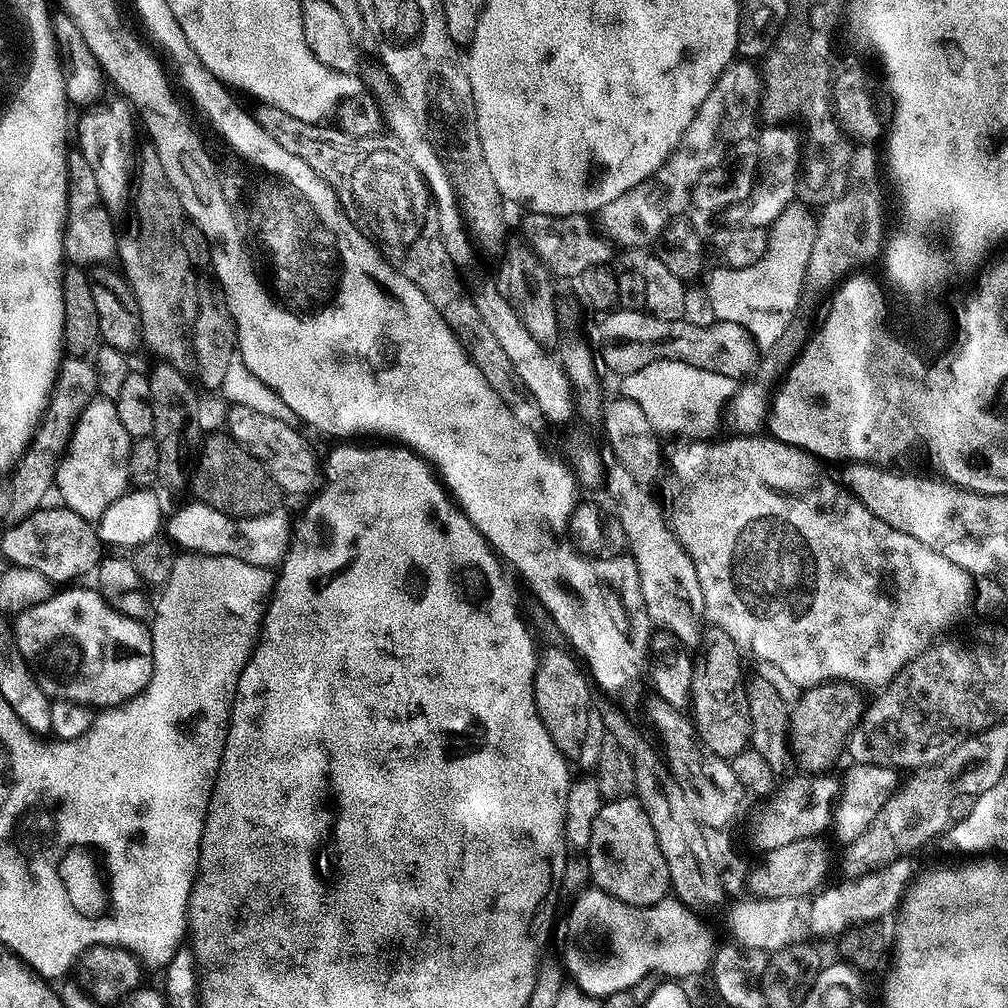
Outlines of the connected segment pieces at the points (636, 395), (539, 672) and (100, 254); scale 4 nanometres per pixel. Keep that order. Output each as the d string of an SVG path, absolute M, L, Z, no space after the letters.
M681 360L650 362L650 366L642 366L642 370L623 377L619 384L621 390L624 391L621 392L623 399L633 400L638 402L638 406L642 406L642 414L646 414L646 418L650 418L650 426L657 434L663 434L665 437L667 437L666 435L684 436L680 438L687 438L692 442L704 442L711 437L708 435L715 430L719 418L721 421L722 411L738 387L737 381L726 378L722 374L698 370Z
M548 648L544 653L539 653L532 678L536 713L554 746L565 758L579 757L583 732L587 726L587 710L590 707L588 686L576 666L577 661L573 660L558 648Z
M79 150L68 153L68 212L65 223L64 253L73 264L83 268L101 267L117 257L120 239L116 236L115 219L101 200L92 161Z

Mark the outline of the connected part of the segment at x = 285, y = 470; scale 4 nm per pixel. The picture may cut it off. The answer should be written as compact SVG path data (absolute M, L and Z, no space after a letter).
M231 405L228 409L229 435L239 441L252 456L262 462L272 481L280 489L290 494L315 493L322 484L322 466L311 444L283 417L273 413L250 410L246 406Z

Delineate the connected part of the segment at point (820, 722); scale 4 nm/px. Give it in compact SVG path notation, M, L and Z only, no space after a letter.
M825 682L814 684L811 688L801 691L799 700L791 705L788 714L788 725L786 740L790 745L790 752L796 755L796 764L804 774L824 774L829 770L828 767L846 752L848 738L856 728L860 717L863 716L866 707L866 700L863 700L861 689L852 684L843 682Z

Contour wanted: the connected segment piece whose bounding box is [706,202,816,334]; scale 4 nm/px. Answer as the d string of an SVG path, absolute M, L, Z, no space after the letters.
M799 202L779 209L775 220L767 229L768 249L754 266L726 268L716 266L706 282L708 295L717 320L734 322L751 333L783 333L788 318L795 310L804 287L804 274L810 260L810 246L814 246L816 216L811 207Z

